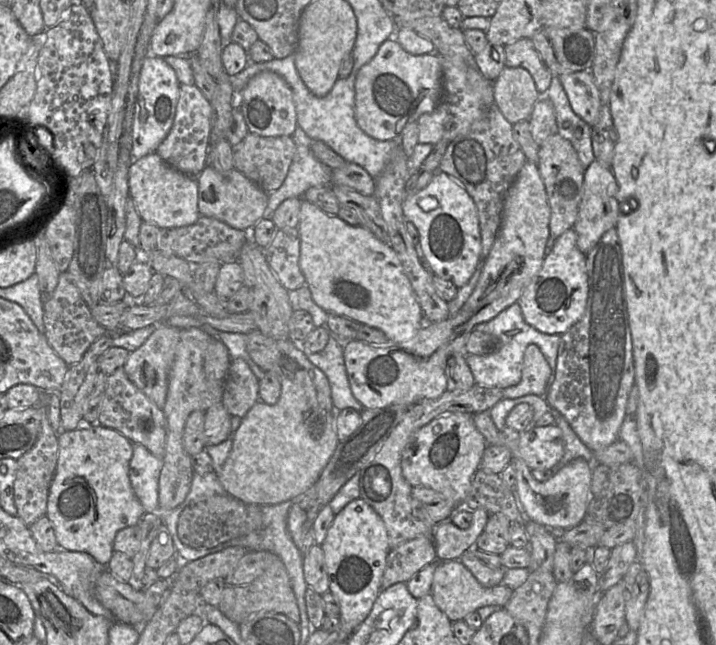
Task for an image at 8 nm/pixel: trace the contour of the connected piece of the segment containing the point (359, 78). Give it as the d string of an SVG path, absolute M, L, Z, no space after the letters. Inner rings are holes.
M385 40L355 78L354 116L357 126L378 141L395 140L406 124L432 112L442 97L442 58L437 53L412 55L393 40Z

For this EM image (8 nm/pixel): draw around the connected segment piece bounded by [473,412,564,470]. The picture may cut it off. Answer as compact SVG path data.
M480 412L473 414L473 422L477 430L483 435L487 445L500 445L507 447L511 455L520 456L529 469L551 469L556 466L564 455L564 439L562 430L556 425L535 426L524 432L517 432L513 429L505 427L499 431L489 412Z

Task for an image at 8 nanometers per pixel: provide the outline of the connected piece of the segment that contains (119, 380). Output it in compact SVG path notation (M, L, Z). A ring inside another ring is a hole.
M123 367L106 377L105 389L98 404L97 423L118 431L132 443L144 445L158 458L164 455L166 431L163 411L130 381Z

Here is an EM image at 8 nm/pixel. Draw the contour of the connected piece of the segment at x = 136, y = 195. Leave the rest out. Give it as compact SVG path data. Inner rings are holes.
M155 152L147 154L141 157L138 160L133 161L128 169L128 186L129 186L129 197L132 199L134 206L142 219L143 222L152 223L157 226L159 229L172 229L179 228L183 226L188 226L194 224L198 218L201 216L198 211L198 184L196 177L187 176L176 169L172 168L168 164L166 164Z

